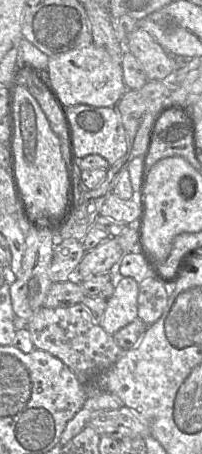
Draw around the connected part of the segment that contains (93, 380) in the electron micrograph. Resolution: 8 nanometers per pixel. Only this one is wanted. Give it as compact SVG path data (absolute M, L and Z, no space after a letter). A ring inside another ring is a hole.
M82 304L66 308L42 306L28 321L27 329L36 349L57 357L75 373L87 398L107 393L99 388L99 378L117 362L125 350L94 321L87 307Z

